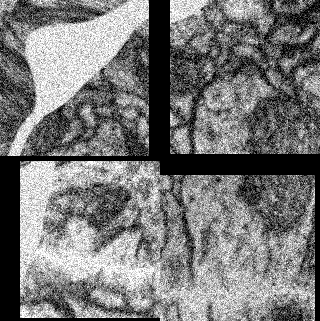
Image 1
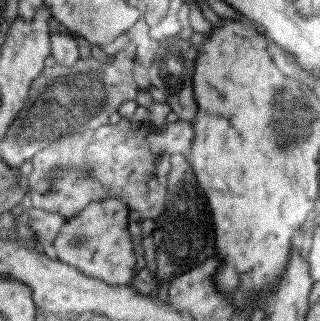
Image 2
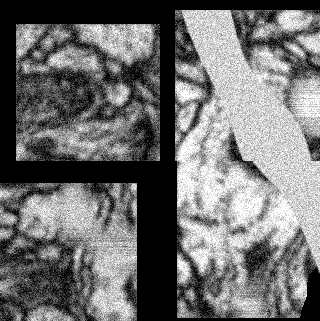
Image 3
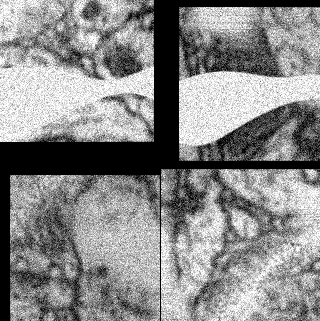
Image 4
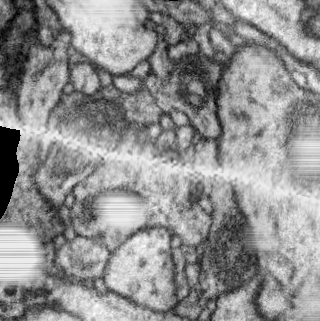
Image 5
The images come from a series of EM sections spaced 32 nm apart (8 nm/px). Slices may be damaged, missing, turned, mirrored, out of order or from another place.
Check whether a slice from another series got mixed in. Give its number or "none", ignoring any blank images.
none

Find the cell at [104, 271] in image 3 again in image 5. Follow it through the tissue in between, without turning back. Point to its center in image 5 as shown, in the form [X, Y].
[236, 311]

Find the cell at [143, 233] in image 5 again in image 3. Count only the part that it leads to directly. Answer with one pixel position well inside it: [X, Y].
[41, 216]

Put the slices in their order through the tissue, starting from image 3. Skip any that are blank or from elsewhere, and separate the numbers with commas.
3, 1, 5, 2, 4

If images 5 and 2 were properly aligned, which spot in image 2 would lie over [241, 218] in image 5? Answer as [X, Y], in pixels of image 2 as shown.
[197, 196]

